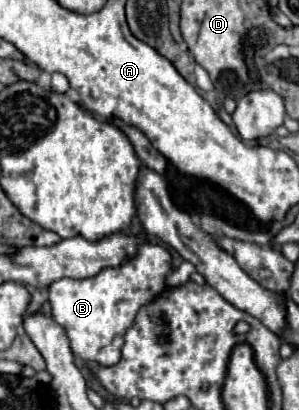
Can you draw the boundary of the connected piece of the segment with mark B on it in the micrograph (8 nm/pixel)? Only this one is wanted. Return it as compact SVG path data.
M146 243L128 263L108 267L92 279L60 279L52 283L48 287L52 317L66 329L74 357L84 363L98 363L100 367L116 365L120 361L126 329L134 325L138 311L166 289L170 267L170 253L162 245Z

